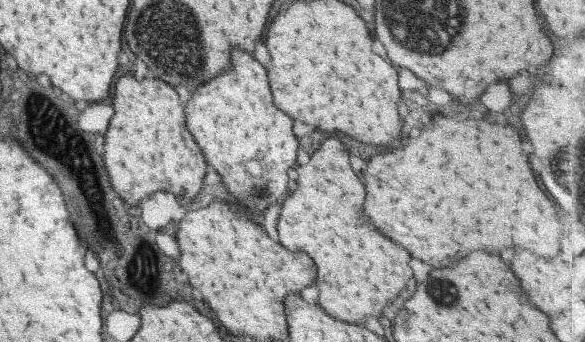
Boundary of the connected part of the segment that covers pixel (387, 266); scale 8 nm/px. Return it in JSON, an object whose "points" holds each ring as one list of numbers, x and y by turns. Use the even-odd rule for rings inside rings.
{"points":[[330,138,322,144,322,150,316,156,306,166,296,168,298,188,290,194,290,198,282,206,282,214,278,220,278,238,280,238,278,242,292,252,306,252,314,260,318,270,316,286,320,290,318,304,324,308,324,312,328,312,338,320,358,324,360,314,376,316,376,312,380,312,382,306,398,298,398,294,406,288,406,282,412,278,412,270,408,266,410,256,404,248,384,238,366,218,362,206,366,190,362,182,358,182,358,176,352,172,348,162,348,152,342,148,342,144]]}

